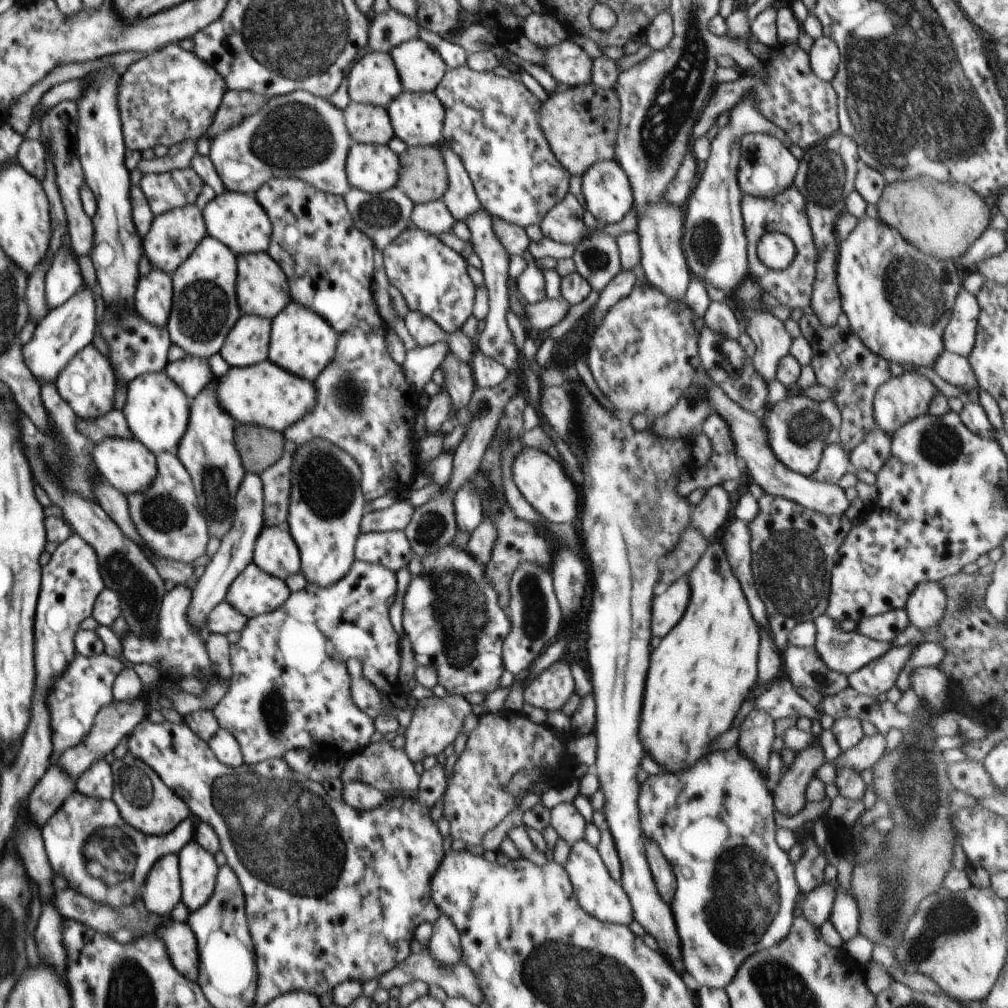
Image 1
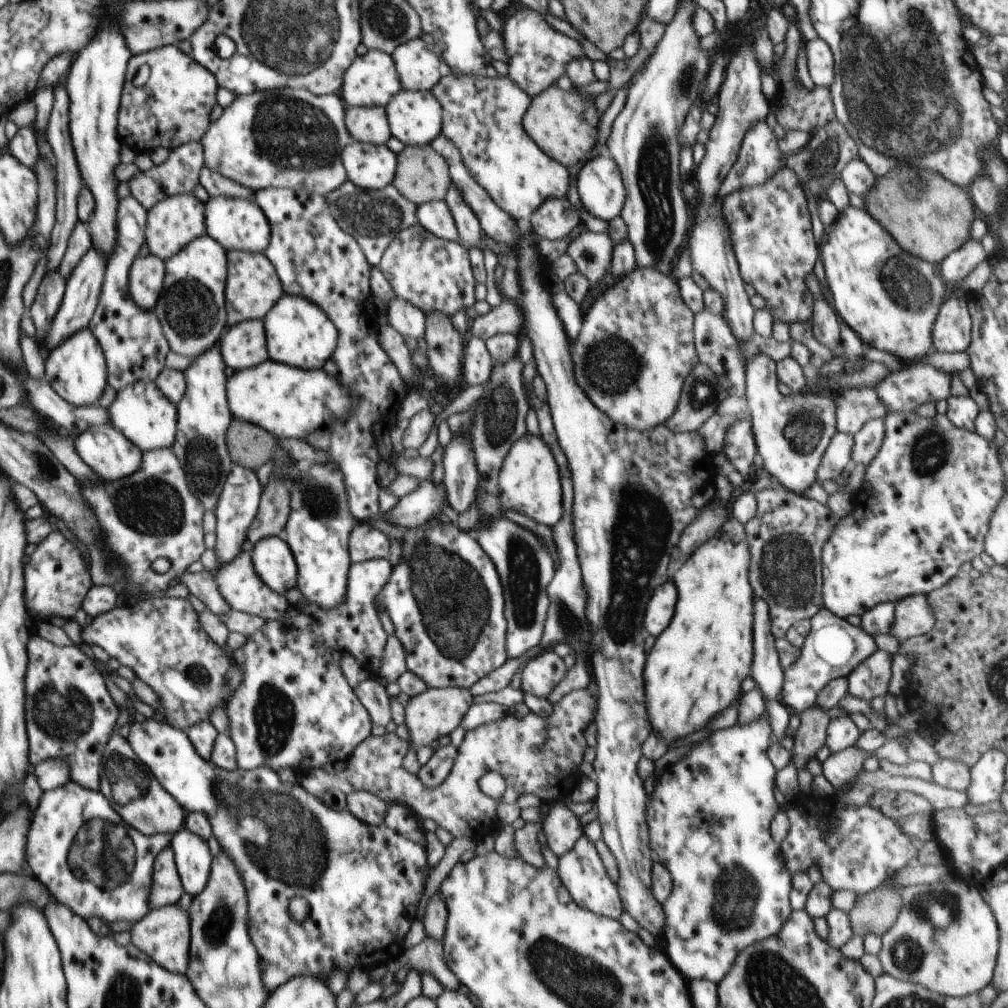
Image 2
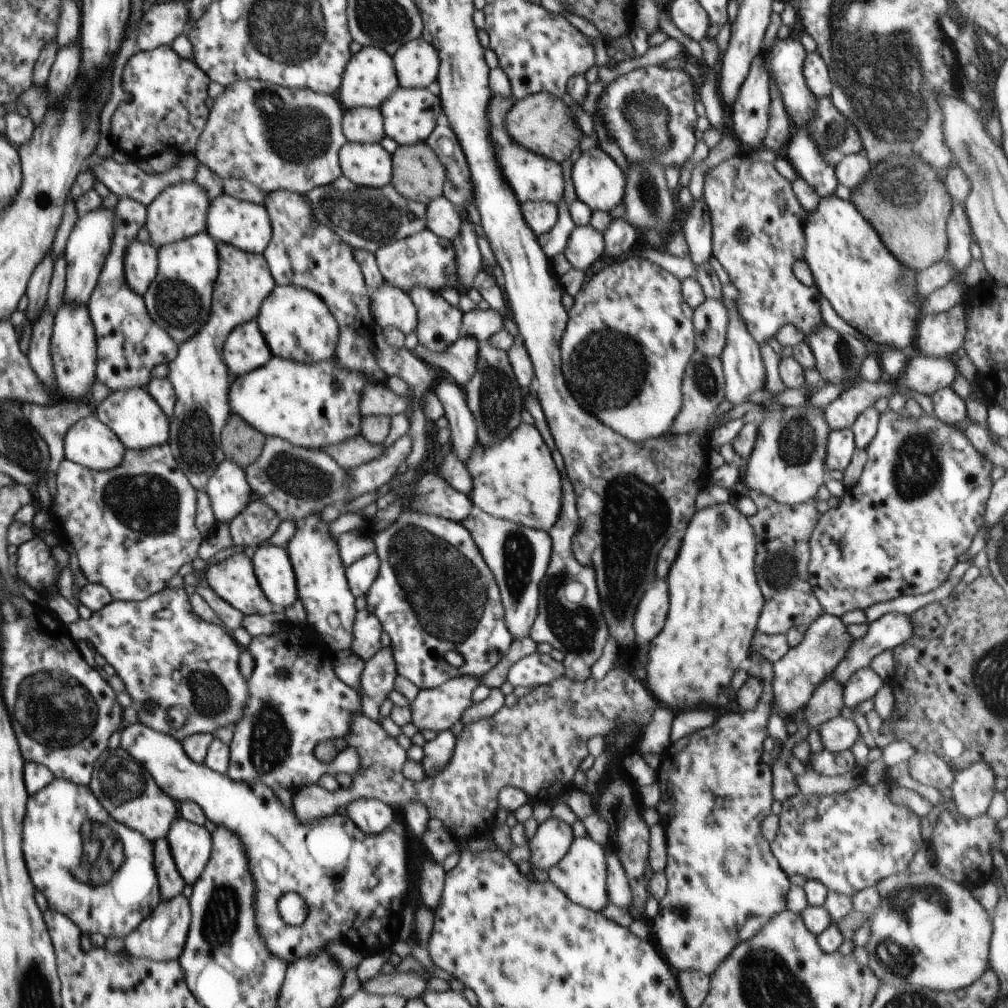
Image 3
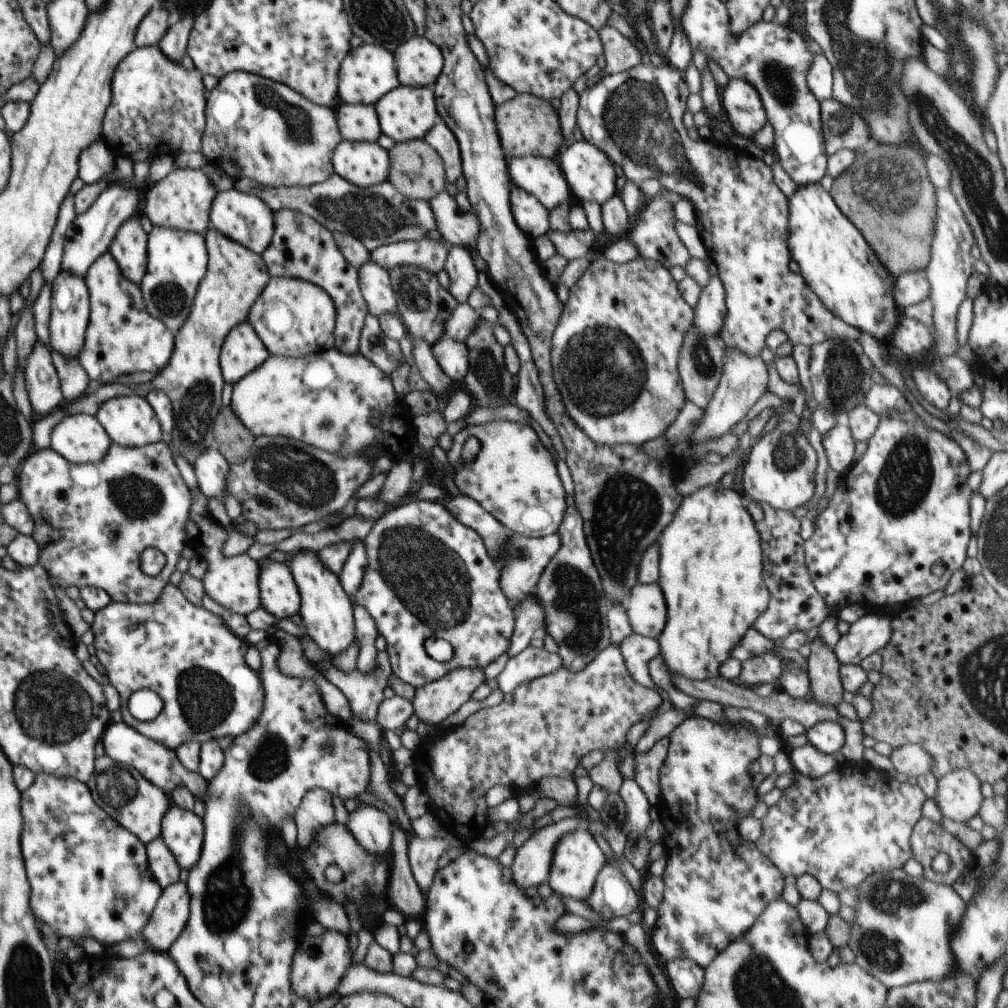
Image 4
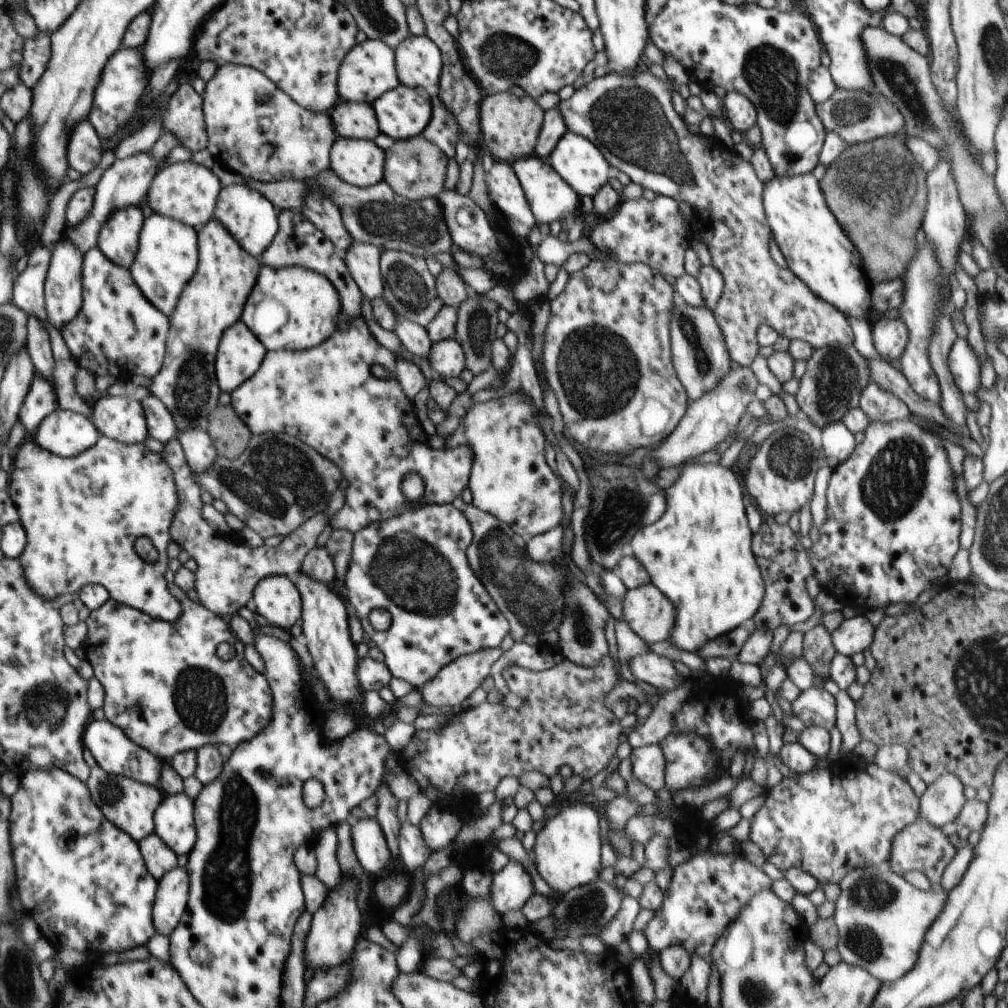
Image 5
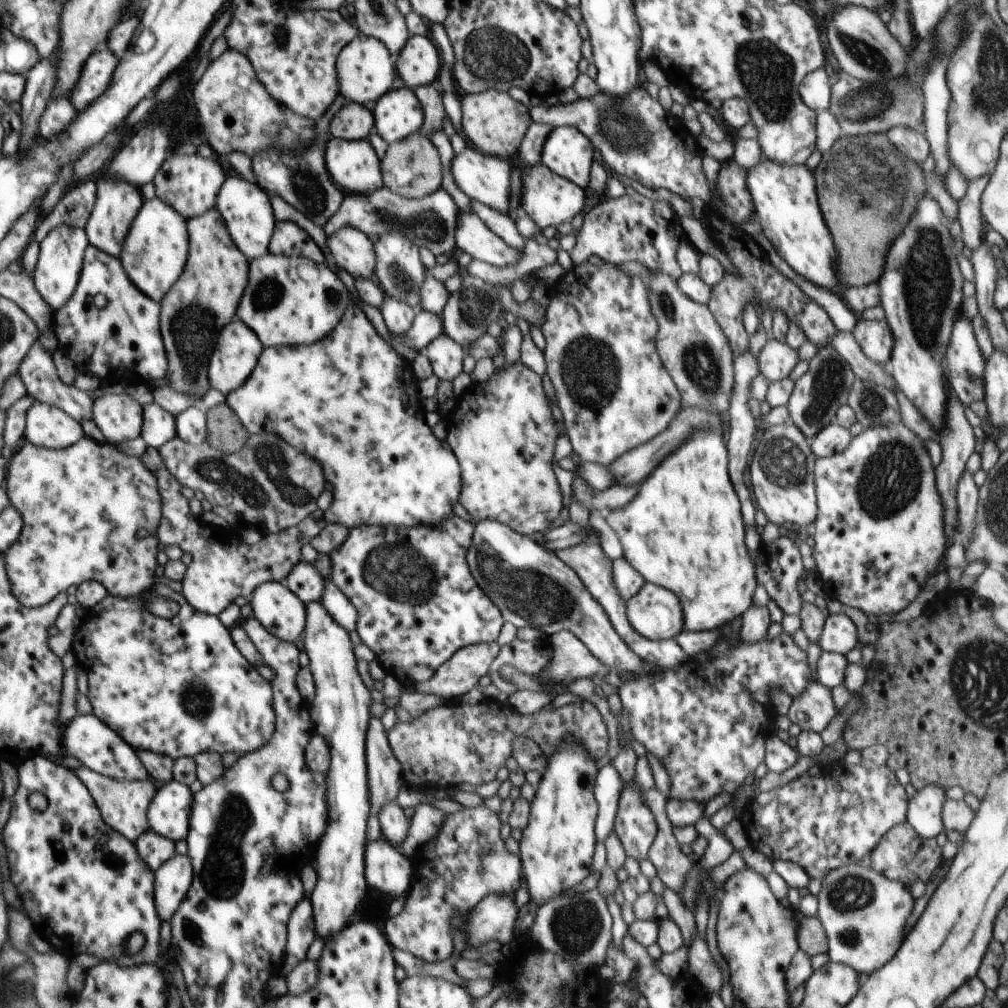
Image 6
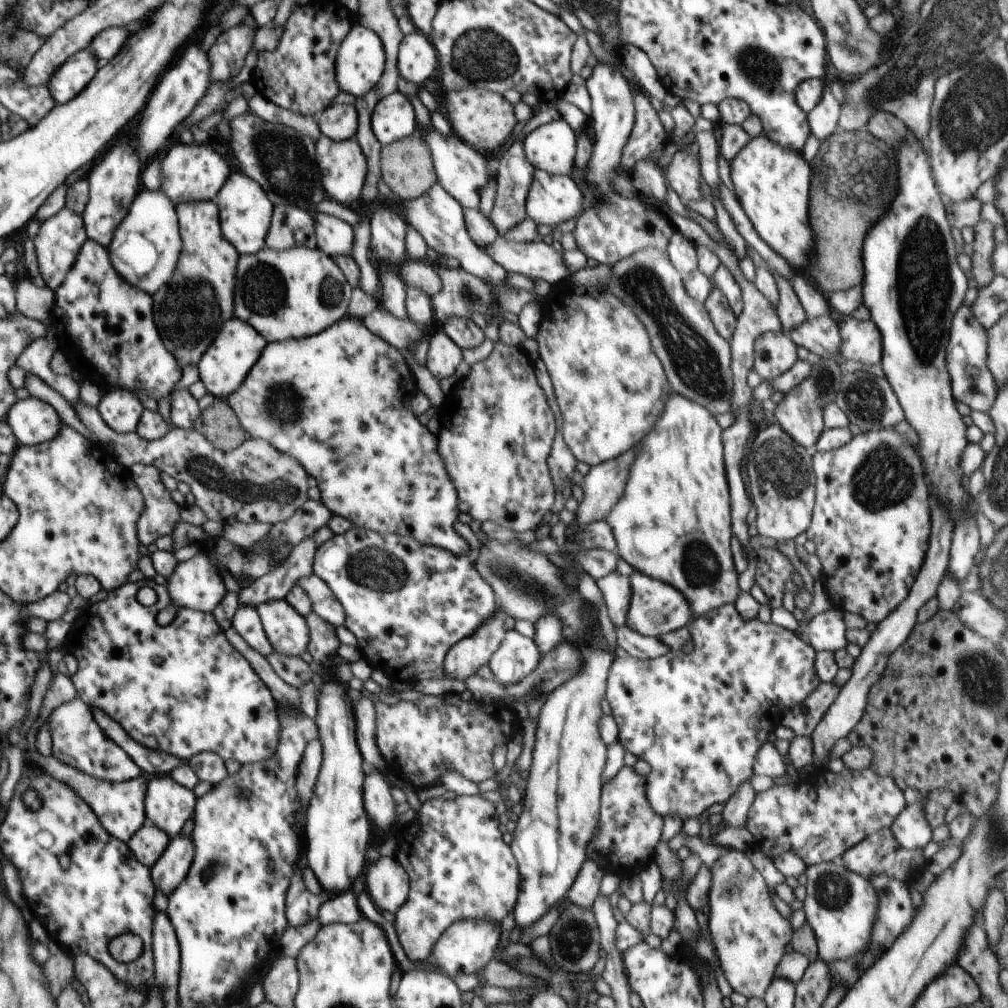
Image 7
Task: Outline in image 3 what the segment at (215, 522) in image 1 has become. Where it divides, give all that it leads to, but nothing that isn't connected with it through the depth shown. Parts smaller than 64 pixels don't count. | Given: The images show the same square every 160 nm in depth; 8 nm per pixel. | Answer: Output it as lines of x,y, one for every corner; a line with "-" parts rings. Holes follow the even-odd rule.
220,241
216,243
219,256
219,275
214,285
210,316
207,323
192,338
178,345
176,358
168,364
169,374
167,376
177,396
174,414
169,419
169,441
167,443
190,484
197,491
204,492
208,481
216,472
217,466
226,460
225,452
221,447
221,432
232,412
229,405
229,368
223,357
223,344
236,326
257,318
262,302
269,297
277,285
263,254
247,253
230,243

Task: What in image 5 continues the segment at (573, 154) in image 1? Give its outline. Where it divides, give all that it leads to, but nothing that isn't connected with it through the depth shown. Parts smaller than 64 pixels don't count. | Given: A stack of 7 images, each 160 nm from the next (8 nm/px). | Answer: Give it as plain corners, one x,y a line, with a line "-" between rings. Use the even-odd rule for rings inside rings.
509,91
484,95
479,107
479,125
483,136
482,148
488,150
494,161
504,161
510,165
518,159
529,157
534,154
544,113
545,111
530,95
516,97

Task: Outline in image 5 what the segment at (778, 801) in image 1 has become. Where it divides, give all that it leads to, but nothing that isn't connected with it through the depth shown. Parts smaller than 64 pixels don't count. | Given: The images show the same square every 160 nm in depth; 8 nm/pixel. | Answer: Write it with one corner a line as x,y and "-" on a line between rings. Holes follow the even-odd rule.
816,625
805,633
802,657
806,659
813,670
816,686
823,687
824,682
830,679
830,663
836,653
831,634
828,633
824,625

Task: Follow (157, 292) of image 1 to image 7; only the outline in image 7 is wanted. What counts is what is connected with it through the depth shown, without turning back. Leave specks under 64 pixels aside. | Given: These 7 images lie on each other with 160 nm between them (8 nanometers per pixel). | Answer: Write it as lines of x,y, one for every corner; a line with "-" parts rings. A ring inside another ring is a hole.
116,144
102,156
102,160
88,174
90,194
84,212
81,214
87,238
108,248
114,231
127,215
136,195
142,190
140,160
130,144

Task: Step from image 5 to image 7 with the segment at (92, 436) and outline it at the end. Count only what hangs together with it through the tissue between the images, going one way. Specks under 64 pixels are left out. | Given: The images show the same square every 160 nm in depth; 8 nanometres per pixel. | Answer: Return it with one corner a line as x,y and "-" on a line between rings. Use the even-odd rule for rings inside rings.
32,396
17,400
8,409
6,418
19,445
39,445
51,441
61,427
60,415
54,407

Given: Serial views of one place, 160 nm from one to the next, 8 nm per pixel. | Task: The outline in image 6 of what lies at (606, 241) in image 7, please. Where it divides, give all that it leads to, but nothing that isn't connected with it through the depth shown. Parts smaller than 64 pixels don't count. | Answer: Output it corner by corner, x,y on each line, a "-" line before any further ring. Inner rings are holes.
640,193
635,196
624,194
601,200
598,206
585,214
582,229
576,232
576,246
570,252
570,259
574,266
587,262
590,256
598,256
612,265
634,261
678,280
683,272
676,262
676,250
683,240
685,233
679,219
664,220
658,214
653,198

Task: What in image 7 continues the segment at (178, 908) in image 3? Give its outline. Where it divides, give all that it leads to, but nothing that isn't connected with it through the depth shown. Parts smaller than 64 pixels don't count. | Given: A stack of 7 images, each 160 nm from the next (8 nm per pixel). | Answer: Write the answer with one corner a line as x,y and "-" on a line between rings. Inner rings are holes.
178,834
172,837
166,850
151,868
155,888
162,894
171,895
190,870
194,856
191,838

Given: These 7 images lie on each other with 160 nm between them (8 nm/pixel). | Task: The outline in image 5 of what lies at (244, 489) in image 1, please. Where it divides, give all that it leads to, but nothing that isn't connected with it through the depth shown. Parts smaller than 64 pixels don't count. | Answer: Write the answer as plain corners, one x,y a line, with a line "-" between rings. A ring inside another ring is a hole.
186,429
178,434
177,438
193,473
202,474
217,459
217,450
214,450
213,439
209,437
208,431

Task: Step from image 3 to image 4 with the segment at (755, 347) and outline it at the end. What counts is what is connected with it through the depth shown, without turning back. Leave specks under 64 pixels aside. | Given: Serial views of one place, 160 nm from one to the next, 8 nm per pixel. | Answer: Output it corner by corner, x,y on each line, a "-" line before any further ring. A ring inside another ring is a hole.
724,345
724,348
726,362
719,382
720,385
704,409
704,418
690,438
689,443
691,445
710,440
710,438
718,438
726,432
731,432
732,426
743,420
748,410
768,391
768,370
760,355
751,357
734,347

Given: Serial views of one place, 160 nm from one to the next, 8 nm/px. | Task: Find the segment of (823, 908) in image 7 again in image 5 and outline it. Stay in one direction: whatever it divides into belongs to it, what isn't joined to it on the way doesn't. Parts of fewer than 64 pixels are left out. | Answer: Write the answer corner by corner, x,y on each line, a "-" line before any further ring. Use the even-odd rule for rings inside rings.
888,864
877,867
860,867
850,871
838,884
842,890
836,904
834,917
839,932
837,949
842,961
851,965
858,965
866,969
872,976
881,980
882,984
894,982
908,974
918,960
918,952
922,948
922,938
926,930
932,926
934,918
944,910
948,892
940,887
920,890
912,886
903,875
896,874

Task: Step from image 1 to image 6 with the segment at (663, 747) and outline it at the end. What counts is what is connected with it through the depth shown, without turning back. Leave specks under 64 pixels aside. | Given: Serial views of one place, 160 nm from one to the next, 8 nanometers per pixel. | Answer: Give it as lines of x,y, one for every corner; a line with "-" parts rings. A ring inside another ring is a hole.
710,428
694,430
690,438
668,454
654,468
650,478
646,476
644,480
646,482
638,484
638,494
632,502
603,513
622,544
623,558
648,583
672,590
678,596
683,609
683,630
714,631
722,624
731,624
752,606
757,578
753,558
746,550
745,525
738,496
730,482
727,449
721,434

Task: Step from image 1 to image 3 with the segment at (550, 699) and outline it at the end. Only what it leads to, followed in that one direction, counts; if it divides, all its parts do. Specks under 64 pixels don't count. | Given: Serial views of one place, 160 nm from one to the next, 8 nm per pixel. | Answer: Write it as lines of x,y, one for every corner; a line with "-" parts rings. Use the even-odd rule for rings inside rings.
532,653
510,667
507,681
519,691
526,691
540,685
550,684
565,673
563,663
548,653

